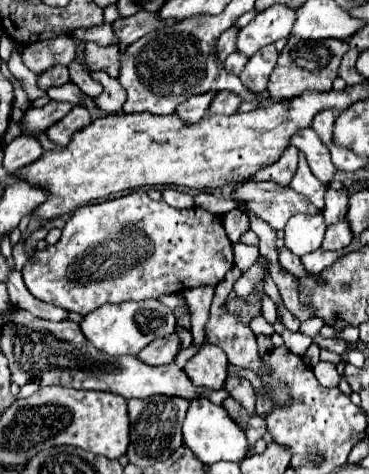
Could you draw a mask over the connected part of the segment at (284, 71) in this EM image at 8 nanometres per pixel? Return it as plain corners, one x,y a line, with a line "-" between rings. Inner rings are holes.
288,38
288,44
278,56
276,68
270,74
270,82
268,82
270,96
276,100
288,100
288,98
296,98
306,90
318,90
318,92
332,90
332,82
338,78
338,66
346,50
348,44
336,38
328,38
328,40

